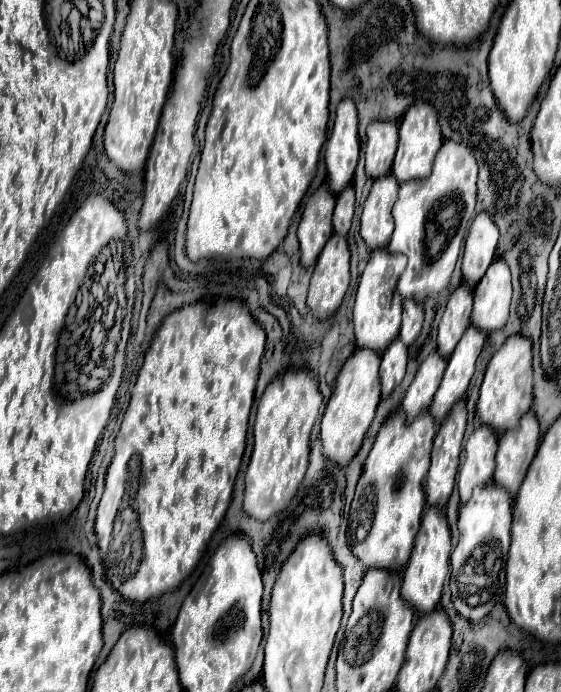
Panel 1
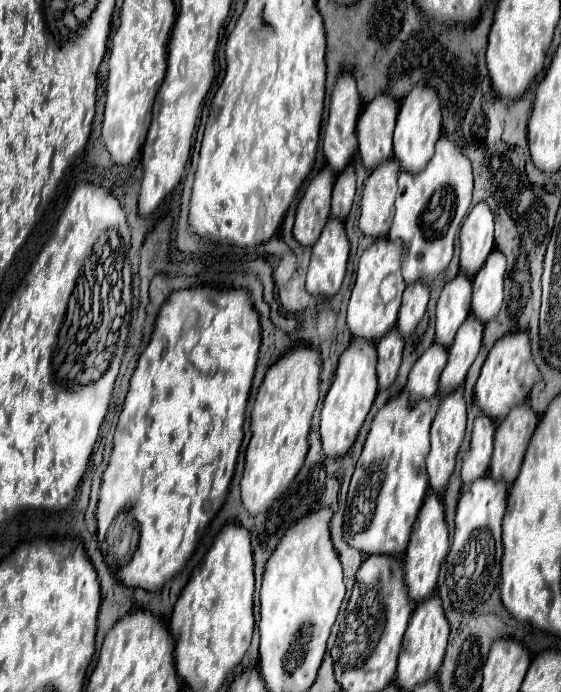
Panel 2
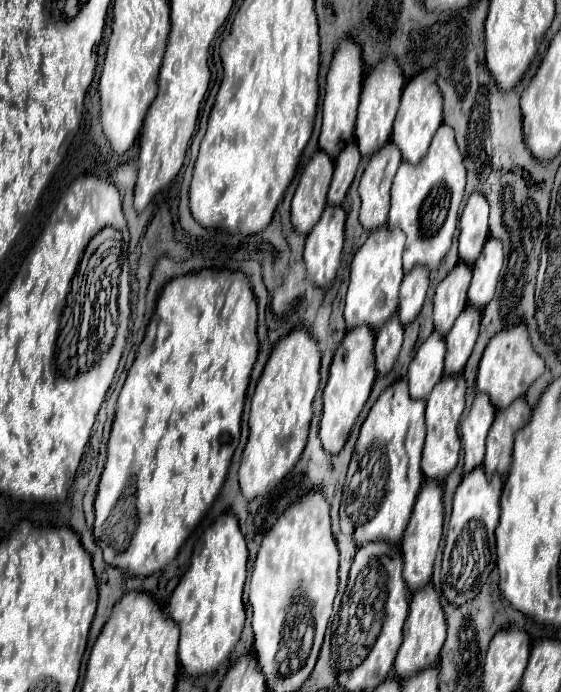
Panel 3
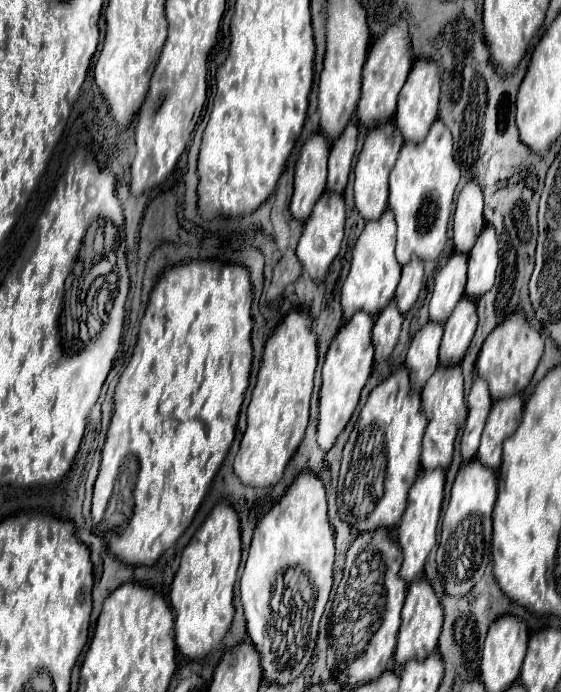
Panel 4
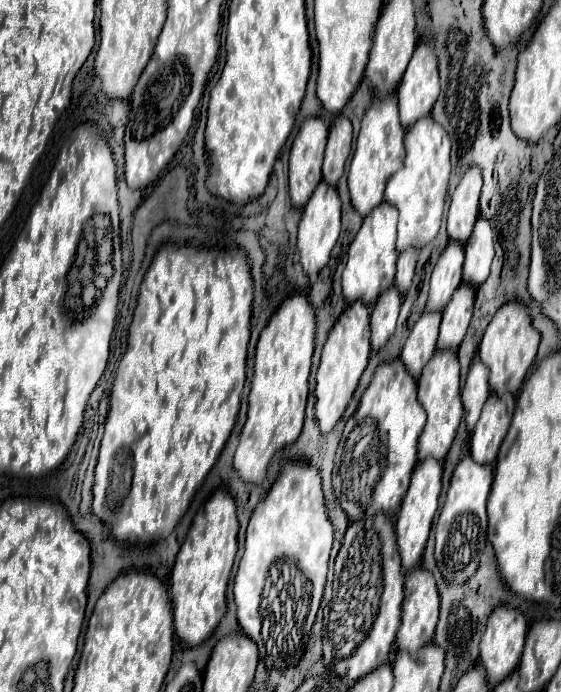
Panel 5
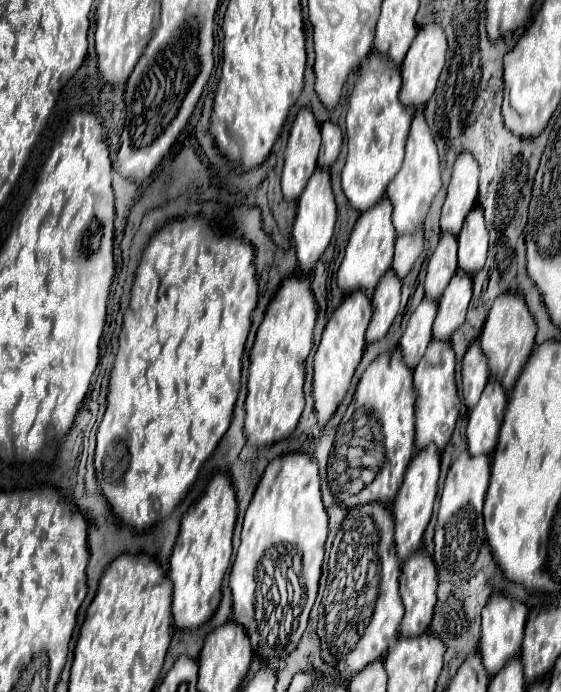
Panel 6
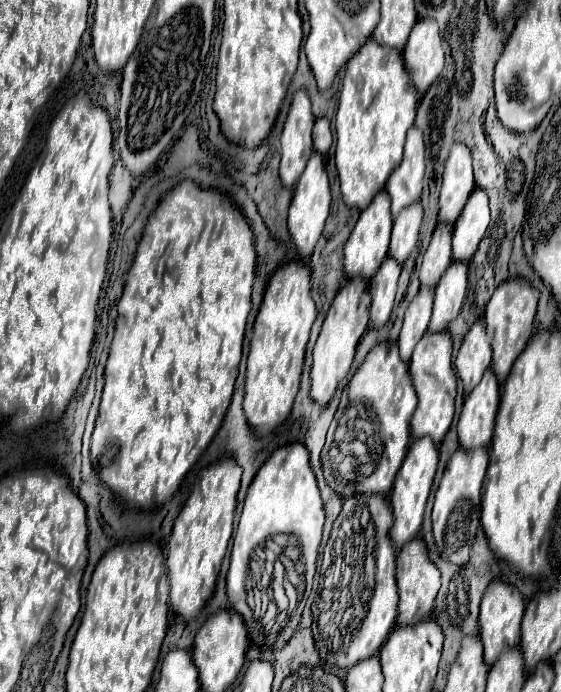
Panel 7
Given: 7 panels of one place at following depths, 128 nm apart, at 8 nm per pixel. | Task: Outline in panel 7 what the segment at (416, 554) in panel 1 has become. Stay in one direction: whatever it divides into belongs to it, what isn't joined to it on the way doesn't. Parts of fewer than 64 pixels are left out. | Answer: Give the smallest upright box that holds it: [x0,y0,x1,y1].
[390,436,438,546]

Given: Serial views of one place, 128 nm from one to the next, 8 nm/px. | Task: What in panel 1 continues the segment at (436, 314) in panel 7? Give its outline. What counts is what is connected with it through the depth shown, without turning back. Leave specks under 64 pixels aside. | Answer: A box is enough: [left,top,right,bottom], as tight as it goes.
[430,326,486,422]

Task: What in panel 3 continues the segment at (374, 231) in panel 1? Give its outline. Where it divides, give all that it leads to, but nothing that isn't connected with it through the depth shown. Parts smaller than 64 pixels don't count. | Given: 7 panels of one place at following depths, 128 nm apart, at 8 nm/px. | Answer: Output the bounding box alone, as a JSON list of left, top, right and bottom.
[358,140,402,230]

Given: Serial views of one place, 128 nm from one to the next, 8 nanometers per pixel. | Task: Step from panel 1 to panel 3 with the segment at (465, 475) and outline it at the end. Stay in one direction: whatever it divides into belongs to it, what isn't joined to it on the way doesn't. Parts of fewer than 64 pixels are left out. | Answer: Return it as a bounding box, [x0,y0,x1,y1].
[460,394,496,474]

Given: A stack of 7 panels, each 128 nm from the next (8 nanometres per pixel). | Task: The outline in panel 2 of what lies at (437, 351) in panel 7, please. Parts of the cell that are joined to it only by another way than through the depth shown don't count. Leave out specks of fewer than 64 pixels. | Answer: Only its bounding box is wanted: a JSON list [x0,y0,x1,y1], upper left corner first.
[426,388,466,494]

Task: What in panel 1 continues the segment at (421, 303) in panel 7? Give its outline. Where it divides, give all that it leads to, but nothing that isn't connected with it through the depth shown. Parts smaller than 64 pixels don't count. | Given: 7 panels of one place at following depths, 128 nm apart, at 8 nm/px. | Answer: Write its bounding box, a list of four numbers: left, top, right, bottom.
[402,352,446,420]

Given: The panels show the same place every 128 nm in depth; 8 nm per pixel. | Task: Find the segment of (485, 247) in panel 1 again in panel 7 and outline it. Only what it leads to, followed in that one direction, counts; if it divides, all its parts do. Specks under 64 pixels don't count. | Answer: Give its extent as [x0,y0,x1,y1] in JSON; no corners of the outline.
[440,142,474,224]

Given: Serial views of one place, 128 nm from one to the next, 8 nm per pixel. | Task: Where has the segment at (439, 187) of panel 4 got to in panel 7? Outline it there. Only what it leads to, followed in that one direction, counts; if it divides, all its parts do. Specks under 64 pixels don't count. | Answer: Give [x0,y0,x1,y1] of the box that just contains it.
[386,126,424,216]

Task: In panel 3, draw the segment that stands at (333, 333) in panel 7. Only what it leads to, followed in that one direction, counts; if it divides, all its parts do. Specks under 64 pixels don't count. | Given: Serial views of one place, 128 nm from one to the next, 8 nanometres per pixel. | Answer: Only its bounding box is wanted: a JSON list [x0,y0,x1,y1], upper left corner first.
[320,328,376,454]

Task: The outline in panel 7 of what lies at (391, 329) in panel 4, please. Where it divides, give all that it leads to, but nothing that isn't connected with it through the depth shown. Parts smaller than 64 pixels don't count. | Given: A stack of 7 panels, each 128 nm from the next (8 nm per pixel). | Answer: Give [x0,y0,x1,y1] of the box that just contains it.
[370,256,400,328]

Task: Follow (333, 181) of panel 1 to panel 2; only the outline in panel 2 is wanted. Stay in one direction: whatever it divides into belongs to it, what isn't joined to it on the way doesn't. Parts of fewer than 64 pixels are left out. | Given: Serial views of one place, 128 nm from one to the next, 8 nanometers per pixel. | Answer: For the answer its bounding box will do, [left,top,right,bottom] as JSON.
[324,70,360,172]

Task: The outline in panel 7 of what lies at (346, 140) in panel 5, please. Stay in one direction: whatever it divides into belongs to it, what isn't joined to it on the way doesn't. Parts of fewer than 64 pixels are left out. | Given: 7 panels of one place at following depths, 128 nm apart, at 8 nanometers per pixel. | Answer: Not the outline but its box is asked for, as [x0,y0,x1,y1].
[312,118,332,154]

